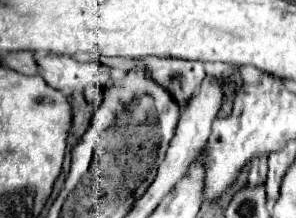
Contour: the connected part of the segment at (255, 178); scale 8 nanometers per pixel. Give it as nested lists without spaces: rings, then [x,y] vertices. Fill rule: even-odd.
[[[254,158],[254,162],[250,162],[250,176],[248,176],[248,186],[258,186],[266,180],[266,158]]]

